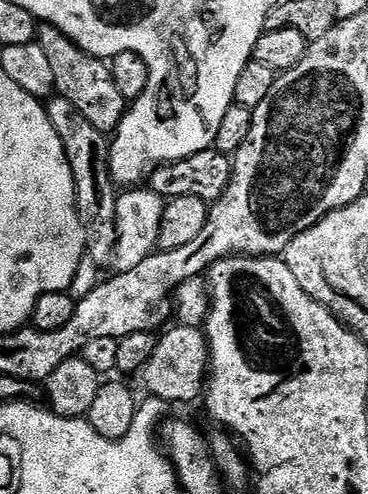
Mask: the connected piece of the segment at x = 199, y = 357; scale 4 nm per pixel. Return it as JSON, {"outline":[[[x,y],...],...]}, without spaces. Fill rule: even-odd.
{"outline":[[[184,324],[174,327],[168,327],[159,336],[157,350],[153,350],[141,373],[143,384],[147,387],[146,395],[161,398],[168,406],[191,404],[198,396],[200,399],[204,395],[205,377],[209,372],[211,358],[211,349],[207,347],[203,328],[190,328]]]}

